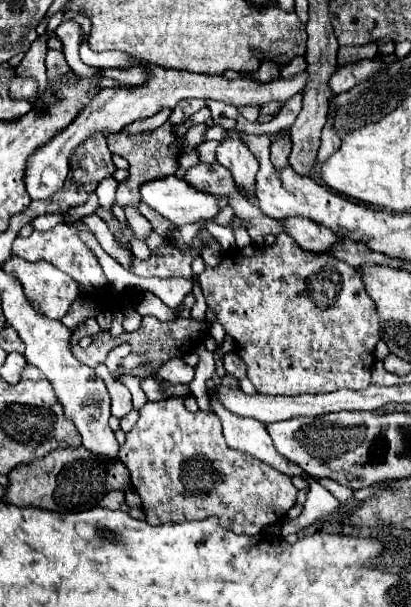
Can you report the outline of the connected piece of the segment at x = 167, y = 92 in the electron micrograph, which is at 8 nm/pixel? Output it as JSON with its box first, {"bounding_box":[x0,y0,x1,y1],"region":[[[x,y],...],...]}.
{"bounding_box":[26,69,310,199],"region":[[[146,69],[148,79],[144,85],[134,85],[134,87],[110,87],[102,89],[100,95],[92,99],[92,103],[64,129],[60,131],[50,143],[40,147],[26,163],[26,191],[32,199],[48,199],[54,195],[58,189],[62,189],[66,175],[70,171],[70,157],[82,141],[88,141],[96,133],[118,133],[124,125],[140,119],[140,117],[152,117],[156,115],[162,107],[174,109],[180,99],[188,97],[200,97],[200,99],[214,99],[222,101],[234,107],[262,107],[272,101],[288,101],[292,95],[300,93],[306,87],[306,81],[310,79],[308,71],[296,73],[292,77],[280,77],[270,83],[258,83],[252,81],[250,77],[238,77],[238,79],[226,79],[222,75],[210,77],[210,75],[198,75],[190,71],[174,71],[174,69]]]}

